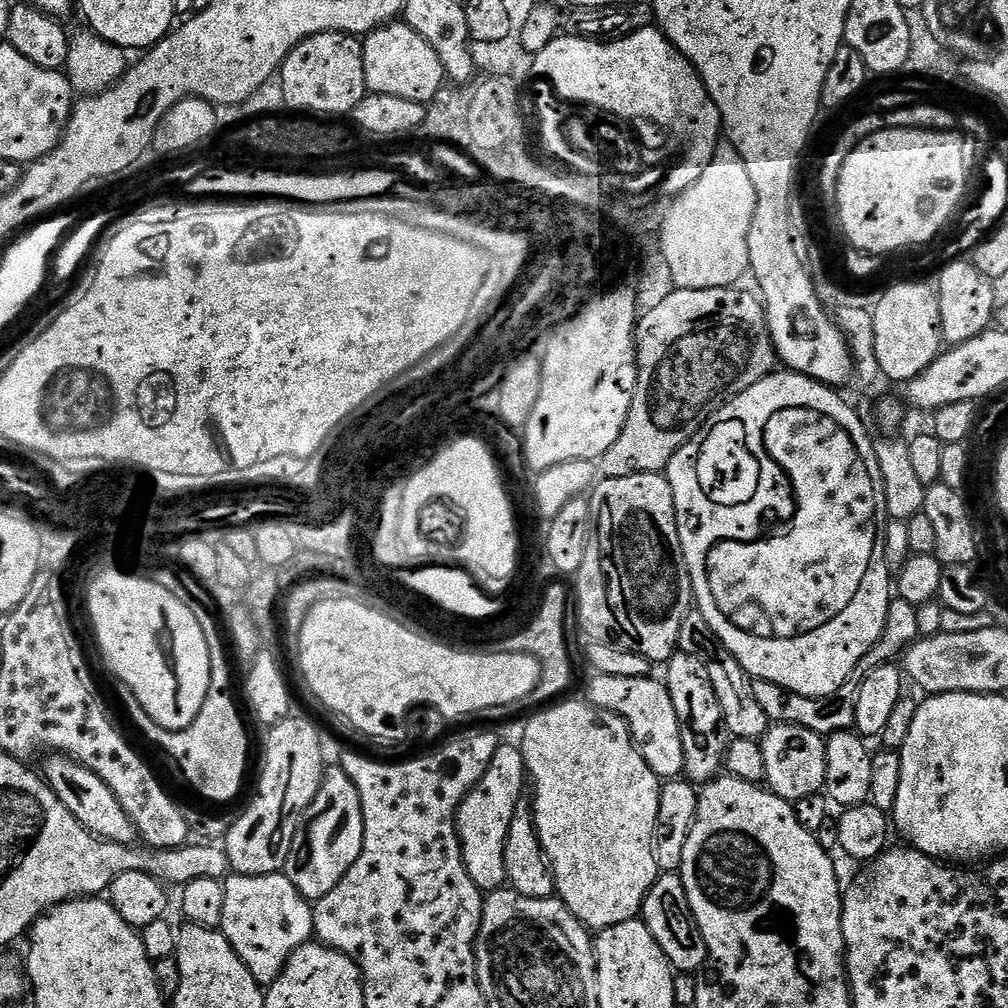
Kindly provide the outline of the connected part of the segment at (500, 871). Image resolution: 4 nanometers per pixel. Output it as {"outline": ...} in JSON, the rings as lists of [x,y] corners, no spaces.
{"outline":[[[501,743],[494,750],[494,758],[490,758],[490,766],[486,766],[486,774],[482,774],[482,778],[466,794],[456,811],[456,834],[460,838],[460,853],[466,874],[470,874],[470,882],[474,882],[481,893],[499,892],[505,887],[508,879],[504,861],[506,834],[510,830],[516,808],[522,802],[520,791],[523,788],[525,791],[524,755],[515,743]]]}

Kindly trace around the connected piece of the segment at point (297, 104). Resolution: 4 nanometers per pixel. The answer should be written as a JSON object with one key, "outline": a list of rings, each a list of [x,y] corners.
{"outline":[[[323,32],[314,34],[302,40],[298,46],[288,51],[288,57],[281,64],[278,73],[280,80],[280,96],[288,108],[293,108],[296,114],[315,114],[320,118],[347,117],[362,102],[366,94],[364,87],[364,67],[362,54],[364,53],[361,41],[347,32]]]}

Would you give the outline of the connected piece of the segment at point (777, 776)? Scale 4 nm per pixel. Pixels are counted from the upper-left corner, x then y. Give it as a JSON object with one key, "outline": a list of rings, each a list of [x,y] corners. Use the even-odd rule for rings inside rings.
{"outline":[[[772,724],[759,741],[764,763],[764,780],[778,798],[795,802],[817,795],[826,778],[827,746],[825,737],[793,724]]]}

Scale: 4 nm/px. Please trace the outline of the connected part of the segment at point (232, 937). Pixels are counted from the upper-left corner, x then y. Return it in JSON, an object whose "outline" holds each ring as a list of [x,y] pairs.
{"outline":[[[271,872],[268,876],[232,874],[223,881],[222,891],[219,931],[224,933],[257,984],[267,986],[274,983],[294,950],[313,939],[313,905],[300,895],[290,878],[280,872]]]}

